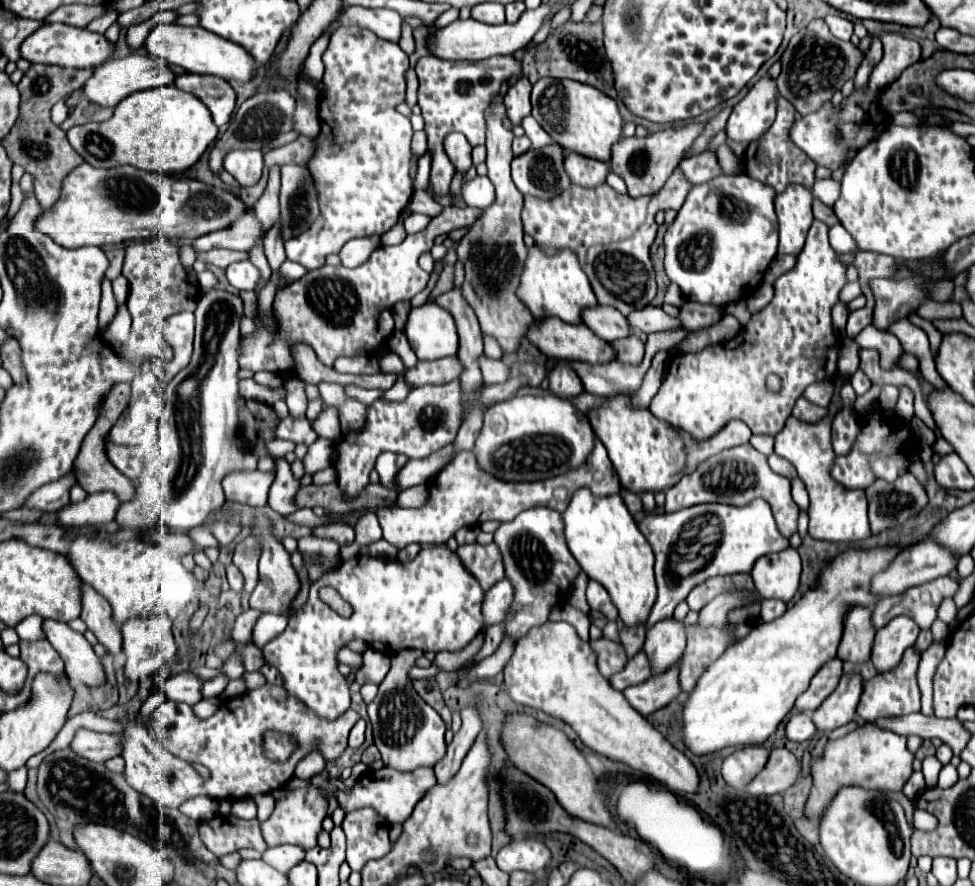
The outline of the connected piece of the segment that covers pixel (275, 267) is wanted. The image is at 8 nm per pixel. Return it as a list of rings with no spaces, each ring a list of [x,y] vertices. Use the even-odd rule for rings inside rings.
[[[278,222],[276,226],[272,226],[272,230],[266,234],[264,238],[264,250],[266,250],[266,258],[268,258],[268,264],[272,268],[274,274],[280,272],[280,264],[286,260],[286,254],[284,254],[284,244],[278,236]]]

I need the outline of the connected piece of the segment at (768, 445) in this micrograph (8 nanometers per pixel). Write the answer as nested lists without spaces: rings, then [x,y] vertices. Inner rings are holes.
[[[752,436],[750,438],[750,444],[758,450],[758,452],[762,452],[764,456],[770,456],[774,450],[774,438],[770,438],[770,436]]]

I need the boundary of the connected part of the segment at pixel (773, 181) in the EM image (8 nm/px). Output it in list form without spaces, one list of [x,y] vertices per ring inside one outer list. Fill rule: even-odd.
[[[778,96],[778,112],[776,112],[776,120],[774,124],[770,126],[770,130],[754,144],[754,152],[752,154],[746,154],[744,156],[744,172],[754,178],[754,180],[760,180],[768,186],[772,186],[778,194],[790,184],[790,182],[796,182],[796,184],[802,184],[806,188],[812,188],[814,184],[814,162],[810,162],[810,158],[806,158],[806,154],[802,154],[802,150],[798,150],[798,146],[794,146],[788,138],[788,128],[792,126],[794,122],[794,106]]]

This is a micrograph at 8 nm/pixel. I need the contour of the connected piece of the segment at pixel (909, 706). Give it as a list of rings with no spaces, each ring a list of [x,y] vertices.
[[[908,648],[896,668],[890,672],[878,674],[872,680],[864,682],[864,692],[858,704],[858,714],[866,722],[874,722],[880,716],[898,716],[898,714],[912,714],[920,710],[920,690],[916,684],[916,668],[918,668],[920,654],[914,648]]]

